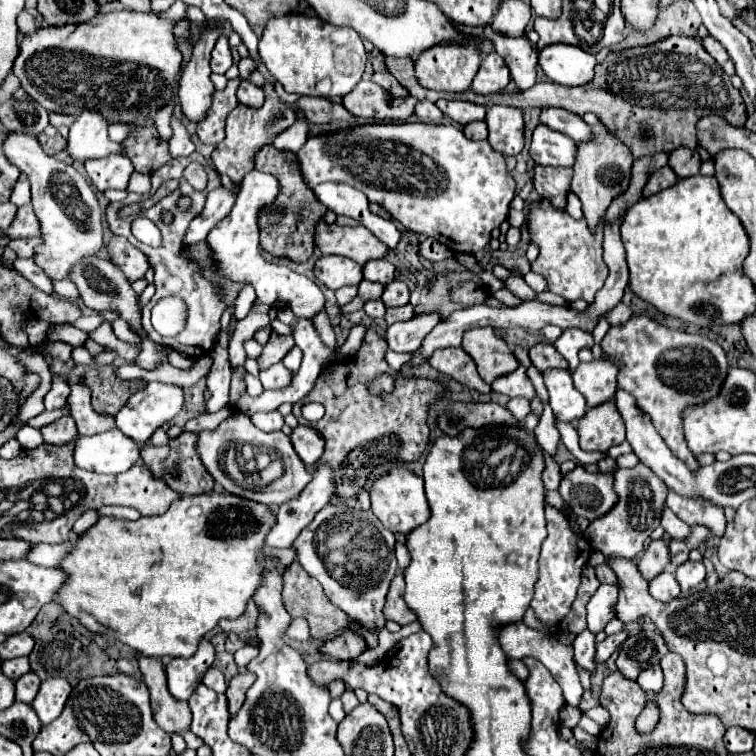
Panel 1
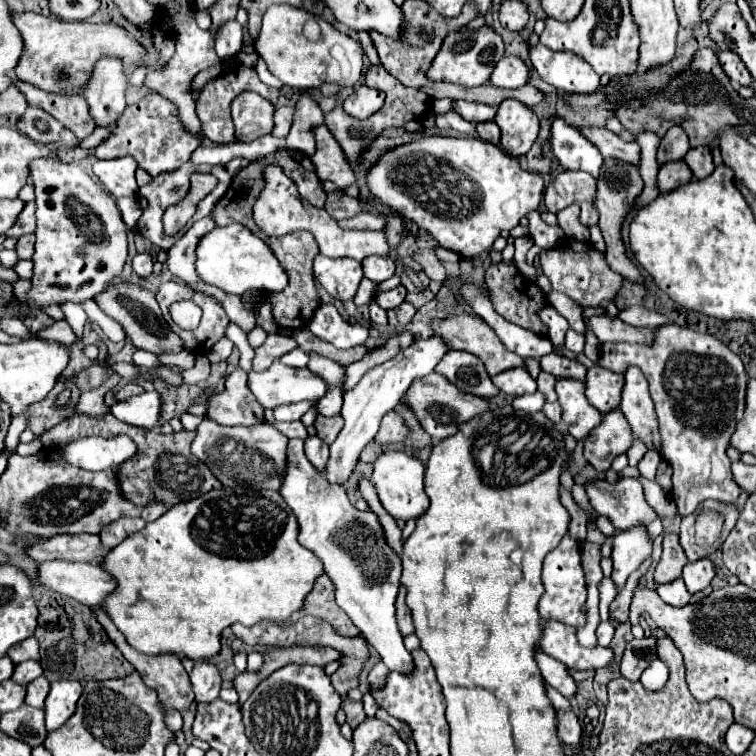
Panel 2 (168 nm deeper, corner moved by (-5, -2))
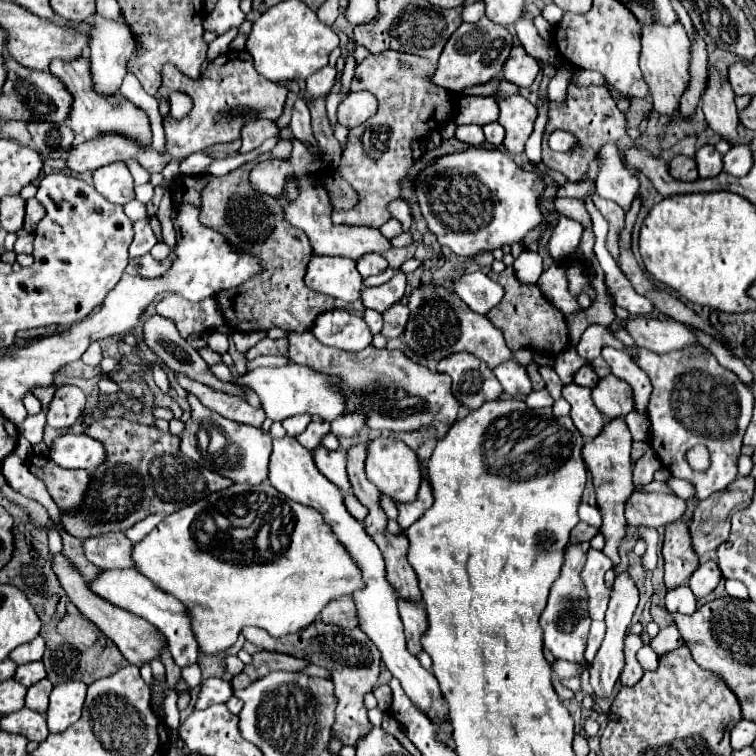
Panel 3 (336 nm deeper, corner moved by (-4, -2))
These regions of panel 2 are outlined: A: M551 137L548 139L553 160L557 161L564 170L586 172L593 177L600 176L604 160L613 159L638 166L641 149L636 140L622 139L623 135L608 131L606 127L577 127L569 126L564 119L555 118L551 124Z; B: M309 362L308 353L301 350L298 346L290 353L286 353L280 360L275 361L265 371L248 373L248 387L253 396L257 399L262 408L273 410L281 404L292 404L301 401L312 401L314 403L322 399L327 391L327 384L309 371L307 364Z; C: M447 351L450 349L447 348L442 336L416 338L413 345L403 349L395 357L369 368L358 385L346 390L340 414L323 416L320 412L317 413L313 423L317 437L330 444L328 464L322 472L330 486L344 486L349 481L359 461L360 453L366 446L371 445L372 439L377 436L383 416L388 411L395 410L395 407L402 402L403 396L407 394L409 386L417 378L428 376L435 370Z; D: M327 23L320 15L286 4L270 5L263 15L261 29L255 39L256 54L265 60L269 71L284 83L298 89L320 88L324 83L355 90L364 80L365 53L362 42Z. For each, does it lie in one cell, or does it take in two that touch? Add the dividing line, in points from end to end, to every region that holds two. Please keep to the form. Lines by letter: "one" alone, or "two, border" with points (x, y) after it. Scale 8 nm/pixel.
A: two, border (576, 129), (592, 142), (604, 159)
B: two, border (279, 361), (295, 367), (306, 367)
C: two, border (340, 413), (342, 425), (337, 435), (329, 443)
D: one

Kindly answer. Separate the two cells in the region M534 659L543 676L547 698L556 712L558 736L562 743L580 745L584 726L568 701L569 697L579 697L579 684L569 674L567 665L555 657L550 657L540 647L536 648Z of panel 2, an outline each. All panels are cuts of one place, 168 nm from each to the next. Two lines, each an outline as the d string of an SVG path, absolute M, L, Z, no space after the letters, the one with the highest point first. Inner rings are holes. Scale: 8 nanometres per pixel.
M540 647L536 648L534 659L540 669L544 682L557 689L558 693L561 693L566 699L569 699L569 697L579 697L579 684L569 674L567 665L562 664L555 657L550 657Z
M543 682L549 702L553 704L556 712L556 719L558 724L558 736L562 743L569 745L580 745L582 743L581 736L583 725L580 723L580 718L573 712L568 699L558 693L557 689Z

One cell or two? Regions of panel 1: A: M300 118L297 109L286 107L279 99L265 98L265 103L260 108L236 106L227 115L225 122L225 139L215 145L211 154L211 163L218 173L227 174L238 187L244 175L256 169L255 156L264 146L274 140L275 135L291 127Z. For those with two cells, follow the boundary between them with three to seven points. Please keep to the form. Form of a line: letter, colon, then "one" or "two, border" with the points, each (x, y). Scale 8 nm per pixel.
A: one

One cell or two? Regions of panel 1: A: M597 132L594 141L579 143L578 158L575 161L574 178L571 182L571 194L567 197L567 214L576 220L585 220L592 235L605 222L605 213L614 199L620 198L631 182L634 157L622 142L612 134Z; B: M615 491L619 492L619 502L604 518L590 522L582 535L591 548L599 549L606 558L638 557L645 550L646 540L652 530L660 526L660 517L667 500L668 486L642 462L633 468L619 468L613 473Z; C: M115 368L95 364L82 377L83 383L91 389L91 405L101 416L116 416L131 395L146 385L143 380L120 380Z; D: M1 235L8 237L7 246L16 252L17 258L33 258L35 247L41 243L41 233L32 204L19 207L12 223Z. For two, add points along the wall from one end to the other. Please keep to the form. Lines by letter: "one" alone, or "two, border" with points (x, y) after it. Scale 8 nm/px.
A: two, border (571, 192), (581, 202), (584, 218)
B: one
C: one
D: two, border (38, 238), (36, 236), (28, 236), (9, 240)

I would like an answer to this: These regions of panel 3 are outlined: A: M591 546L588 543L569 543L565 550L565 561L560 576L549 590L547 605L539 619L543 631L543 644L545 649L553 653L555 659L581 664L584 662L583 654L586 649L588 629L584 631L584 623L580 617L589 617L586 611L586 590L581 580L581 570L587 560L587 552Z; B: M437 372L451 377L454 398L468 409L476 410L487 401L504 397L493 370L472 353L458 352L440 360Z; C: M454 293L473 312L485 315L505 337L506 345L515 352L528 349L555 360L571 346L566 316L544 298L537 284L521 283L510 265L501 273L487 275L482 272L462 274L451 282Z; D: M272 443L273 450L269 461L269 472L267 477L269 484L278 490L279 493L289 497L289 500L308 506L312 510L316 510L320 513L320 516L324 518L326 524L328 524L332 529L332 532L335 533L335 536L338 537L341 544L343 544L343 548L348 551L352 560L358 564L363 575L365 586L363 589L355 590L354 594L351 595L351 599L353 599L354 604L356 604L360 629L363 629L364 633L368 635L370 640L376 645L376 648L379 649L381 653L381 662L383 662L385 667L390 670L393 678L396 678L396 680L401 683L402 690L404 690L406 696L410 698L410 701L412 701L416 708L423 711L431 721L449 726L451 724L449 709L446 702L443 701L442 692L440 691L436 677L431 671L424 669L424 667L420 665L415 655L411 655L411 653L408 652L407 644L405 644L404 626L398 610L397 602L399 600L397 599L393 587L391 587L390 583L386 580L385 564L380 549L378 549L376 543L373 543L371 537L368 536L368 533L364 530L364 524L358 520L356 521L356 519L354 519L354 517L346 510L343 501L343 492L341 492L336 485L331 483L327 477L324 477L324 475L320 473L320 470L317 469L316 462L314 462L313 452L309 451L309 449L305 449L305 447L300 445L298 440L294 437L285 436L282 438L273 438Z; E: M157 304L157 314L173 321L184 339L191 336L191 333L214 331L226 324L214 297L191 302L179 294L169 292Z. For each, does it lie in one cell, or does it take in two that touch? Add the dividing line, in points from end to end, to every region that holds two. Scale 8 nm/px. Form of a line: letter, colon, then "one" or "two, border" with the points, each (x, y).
A: one
B: one
C: two, border (493, 275), (494, 279), (504, 289), (504, 293), (502, 298), (485, 314)
D: one
E: one

